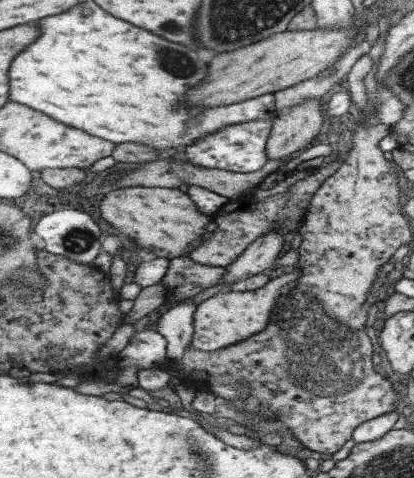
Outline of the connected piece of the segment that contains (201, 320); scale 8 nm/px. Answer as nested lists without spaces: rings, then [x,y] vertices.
[[[301,272],[283,274],[272,279],[264,287],[255,291],[231,291],[218,293],[203,301],[196,312],[196,334],[192,340],[191,347],[200,351],[220,351],[226,347],[235,346],[236,343],[244,342],[244,339],[251,338],[266,329],[276,299],[281,295],[284,287],[295,284],[302,276]]]

